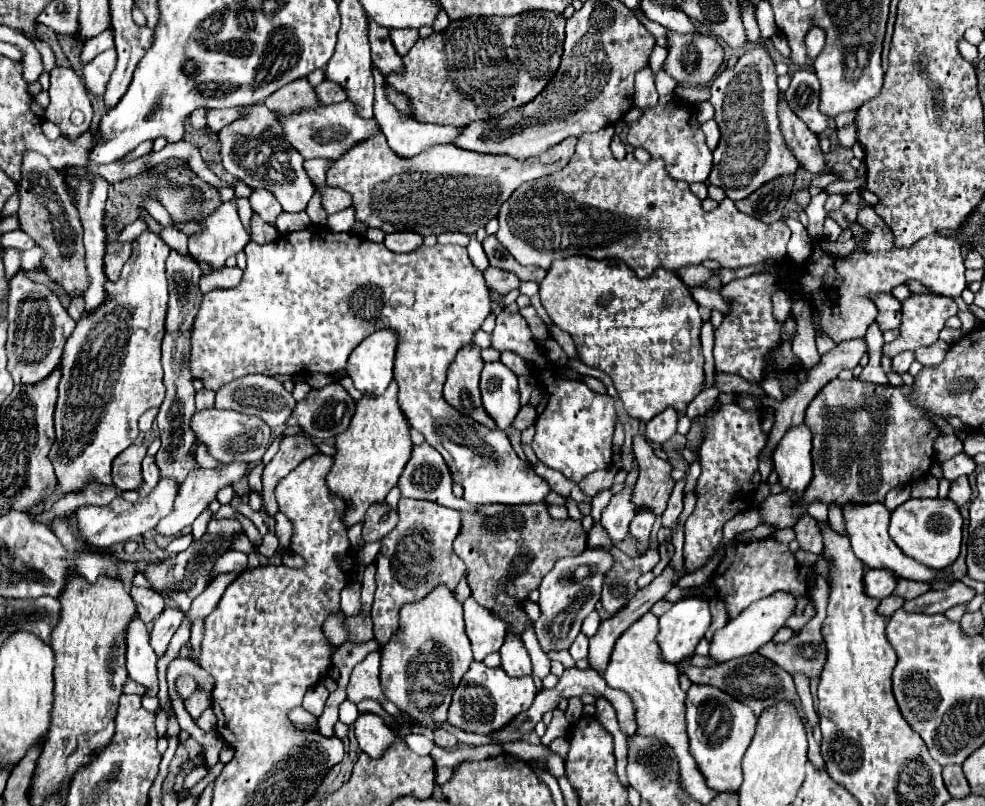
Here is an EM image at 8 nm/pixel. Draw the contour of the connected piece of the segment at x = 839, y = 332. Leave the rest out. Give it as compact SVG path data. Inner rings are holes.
M862 208L858 212L858 224L862 224L868 230L868 234L852 238L848 246L840 244L838 246L838 250L842 252L840 256L834 256L836 252L834 242L824 242L824 244L816 242L812 252L814 256L808 262L804 262L806 272L822 278L824 282L824 290L810 296L810 302L816 308L820 308L822 328L828 332L828 336L834 342L864 338L868 326L876 320L876 314L878 314L874 302L868 300L870 292L890 292L894 286L904 284L906 280L918 280L930 292L948 296L948 298L958 298L962 290L966 288L966 280L964 280L966 268L960 254L960 246L962 246L960 242L952 238L942 238L940 234L930 234L920 238L910 248L896 248L890 228L872 208ZM826 284L830 290L838 292L836 304L830 302Z

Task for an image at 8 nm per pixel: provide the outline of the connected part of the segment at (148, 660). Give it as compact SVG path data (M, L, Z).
M138 614L126 628L126 668L128 676L148 688L148 696L158 694L158 656L150 646L150 632Z

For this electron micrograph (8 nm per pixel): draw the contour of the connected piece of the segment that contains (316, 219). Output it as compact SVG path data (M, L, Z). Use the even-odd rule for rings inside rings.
M316 192L308 203L306 213L308 214L312 223L325 225L328 214L320 202L322 202L322 196L319 192Z

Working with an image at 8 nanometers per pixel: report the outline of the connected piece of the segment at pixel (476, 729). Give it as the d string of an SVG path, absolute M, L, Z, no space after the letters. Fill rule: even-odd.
M474 662L452 696L448 722L464 732L492 734L496 730L502 730L516 714L528 710L536 692L538 690L530 676L510 678L502 668L488 668L484 662Z

